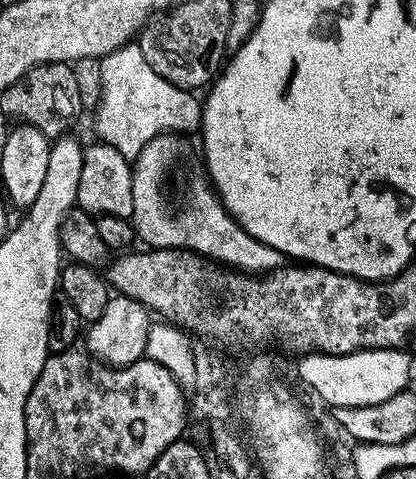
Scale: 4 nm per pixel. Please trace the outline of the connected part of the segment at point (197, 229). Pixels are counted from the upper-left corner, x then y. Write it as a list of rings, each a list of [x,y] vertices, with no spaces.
[[[173,132],[160,133],[142,147],[132,165],[134,211],[130,220],[136,228],[137,238],[153,249],[188,249],[225,267],[242,267],[243,272],[249,275],[263,275],[281,268],[286,261],[284,254],[249,235],[230,216],[219,196],[207,184],[186,190],[184,197],[178,198],[176,205],[172,205],[164,180],[180,161],[180,152],[184,149],[180,141],[183,140]]]

